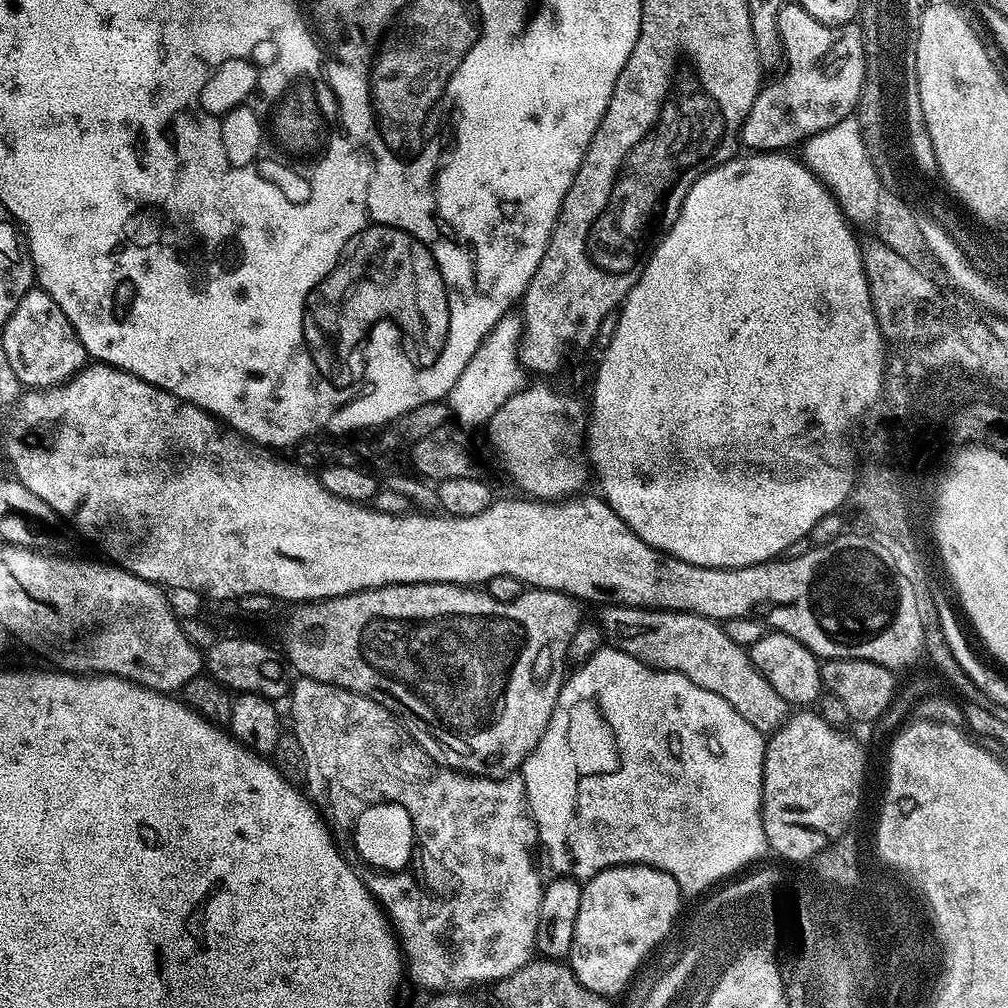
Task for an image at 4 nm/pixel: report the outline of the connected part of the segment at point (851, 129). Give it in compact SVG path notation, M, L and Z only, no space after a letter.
M855 115L847 116L842 122L814 134L802 145L803 163L829 188L851 225L857 221L872 219L876 208L876 176L868 163L865 149L862 130Z

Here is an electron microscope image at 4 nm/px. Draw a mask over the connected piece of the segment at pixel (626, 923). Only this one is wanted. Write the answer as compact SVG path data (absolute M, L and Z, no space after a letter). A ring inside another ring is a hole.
M626 864L602 870L583 885L578 906L578 922L574 926L574 942L570 953L570 967L577 982L605 998L619 997L628 988L637 969L650 953L650 942L656 940L662 926L668 925L670 914L676 909L678 882L670 874L646 864Z

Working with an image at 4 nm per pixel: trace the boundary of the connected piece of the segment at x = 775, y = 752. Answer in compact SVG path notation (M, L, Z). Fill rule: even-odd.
M804 710L801 716L793 715L783 728L771 733L767 737L766 747L764 750L764 800L760 804L760 813L764 823L764 833L768 839L768 847L777 857L788 859L792 857L808 856L809 853L815 852L818 842L826 834L835 834L840 832L848 822L848 817L852 816L853 809L862 808L860 795L864 792L864 752L848 736L843 736L840 732L835 732L826 721L820 716L815 716L812 710Z

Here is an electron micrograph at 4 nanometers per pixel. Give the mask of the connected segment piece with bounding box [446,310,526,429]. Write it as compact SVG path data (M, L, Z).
M519 311L507 312L501 320L486 334L486 338L474 350L474 358L466 362L466 370L458 374L458 382L448 392L447 407L456 415L455 423L469 429L487 425L496 411L510 397L525 387L525 369L520 366L520 336L524 332L524 318Z

